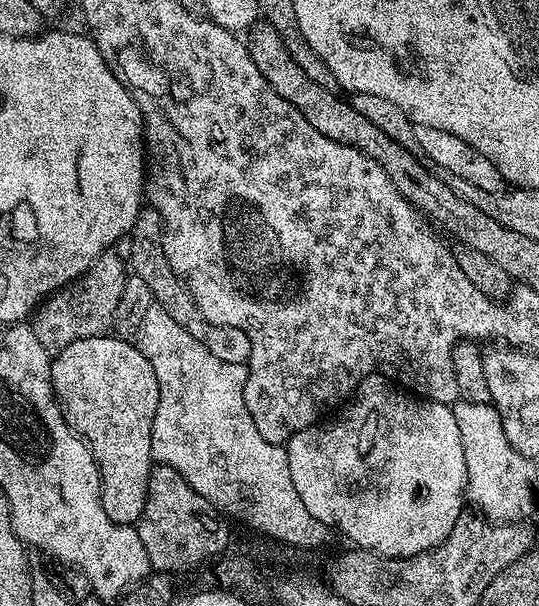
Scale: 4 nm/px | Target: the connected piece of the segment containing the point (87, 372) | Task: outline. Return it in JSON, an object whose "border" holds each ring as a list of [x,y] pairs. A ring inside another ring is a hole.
{"border":[[[103,335],[101,337],[89,337],[88,339],[76,339],[76,343],[68,343],[50,362],[52,371],[52,387],[54,396],[58,398],[58,406],[62,408],[64,419],[70,424],[71,429],[90,446],[95,463],[98,464],[98,474],[102,480],[102,502],[104,511],[108,514],[108,519],[117,525],[134,525],[140,519],[144,511],[144,503],[148,495],[148,479],[150,471],[155,464],[152,455],[152,423],[156,419],[156,407],[160,403],[160,387],[156,383],[156,371],[152,371],[152,363],[144,359],[142,352],[138,350],[137,344],[124,341],[120,337],[113,335]]]}

